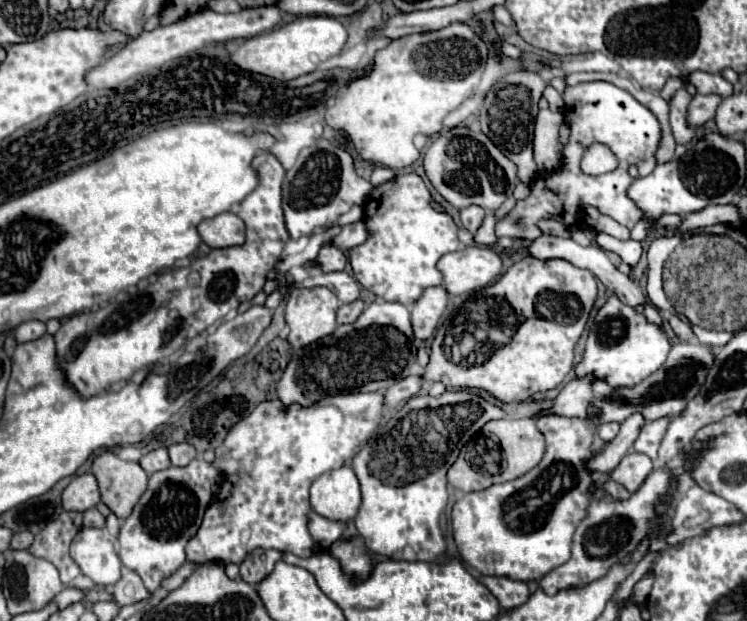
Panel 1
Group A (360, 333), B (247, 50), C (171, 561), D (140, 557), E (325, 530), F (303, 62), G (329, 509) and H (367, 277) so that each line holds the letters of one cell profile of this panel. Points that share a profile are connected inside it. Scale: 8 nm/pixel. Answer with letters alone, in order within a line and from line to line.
A
B F
C D
E
G
H

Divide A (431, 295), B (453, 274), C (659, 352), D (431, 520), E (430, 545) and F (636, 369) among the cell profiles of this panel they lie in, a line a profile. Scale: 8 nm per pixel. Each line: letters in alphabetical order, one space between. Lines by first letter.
A
B
C F
D E

